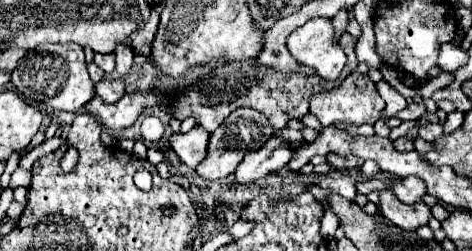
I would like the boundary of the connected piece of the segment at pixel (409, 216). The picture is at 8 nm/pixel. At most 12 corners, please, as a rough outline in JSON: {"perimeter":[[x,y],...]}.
{"perimeter":[[391,189],[379,193],[383,217],[407,231],[427,225],[423,201],[405,205]]}

